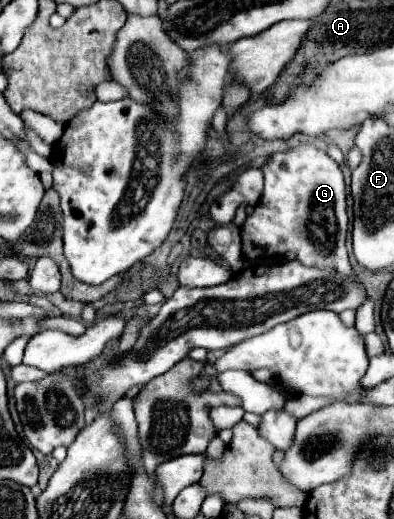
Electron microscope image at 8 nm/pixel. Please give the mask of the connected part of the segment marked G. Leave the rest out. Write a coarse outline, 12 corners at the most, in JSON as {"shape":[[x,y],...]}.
{"shape":[[311,144],[273,154],[243,256],[293,250],[351,274],[341,168]]}

